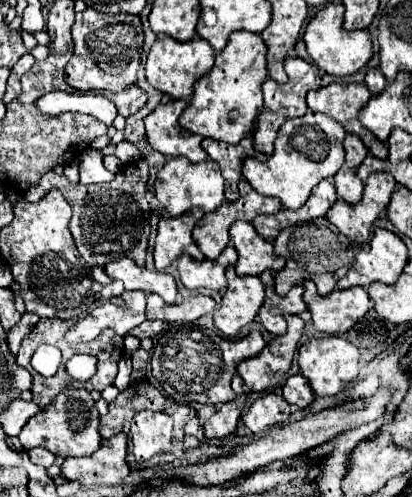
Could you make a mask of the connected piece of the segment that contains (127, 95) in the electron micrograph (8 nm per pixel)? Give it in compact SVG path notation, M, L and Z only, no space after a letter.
M129 86L123 92L115 92L115 94L107 94L107 98L111 98L119 110L121 116L131 116L135 114L139 108L143 108L143 104L147 102L147 94L139 88L139 86Z

